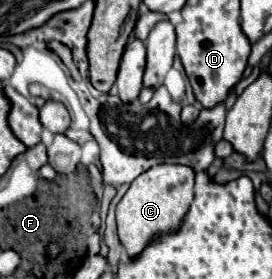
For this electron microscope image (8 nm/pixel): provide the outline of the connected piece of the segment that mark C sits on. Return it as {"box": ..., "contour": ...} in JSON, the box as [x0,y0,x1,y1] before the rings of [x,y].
{"box":[116,164,194,256],"contour":[[[158,164],[142,172],[116,206],[118,236],[128,256],[138,256],[158,232],[178,230],[194,200],[194,172],[184,164]]]}

